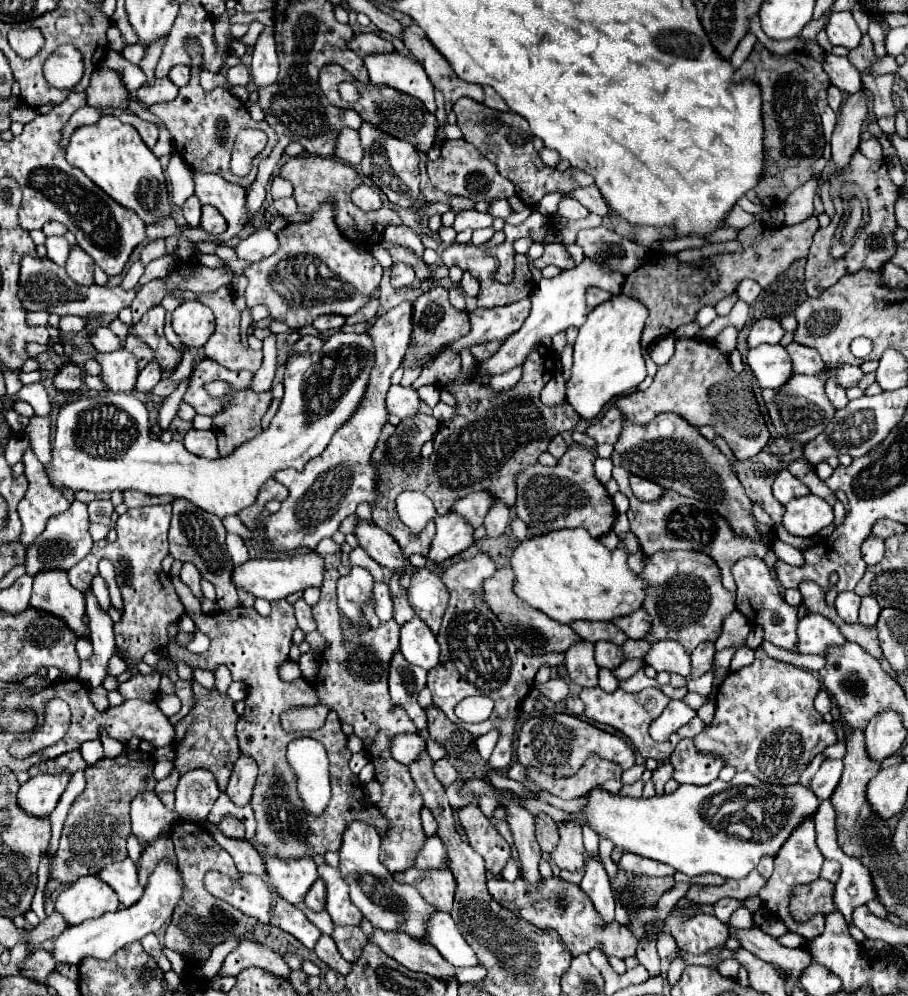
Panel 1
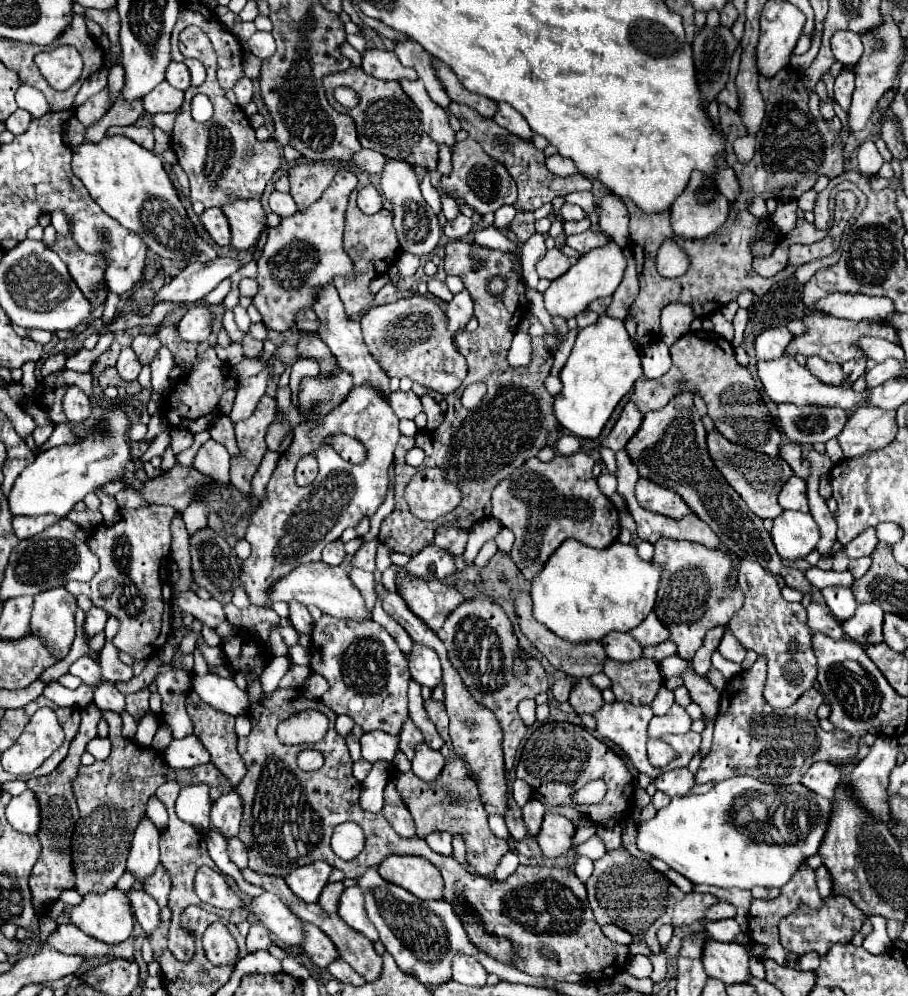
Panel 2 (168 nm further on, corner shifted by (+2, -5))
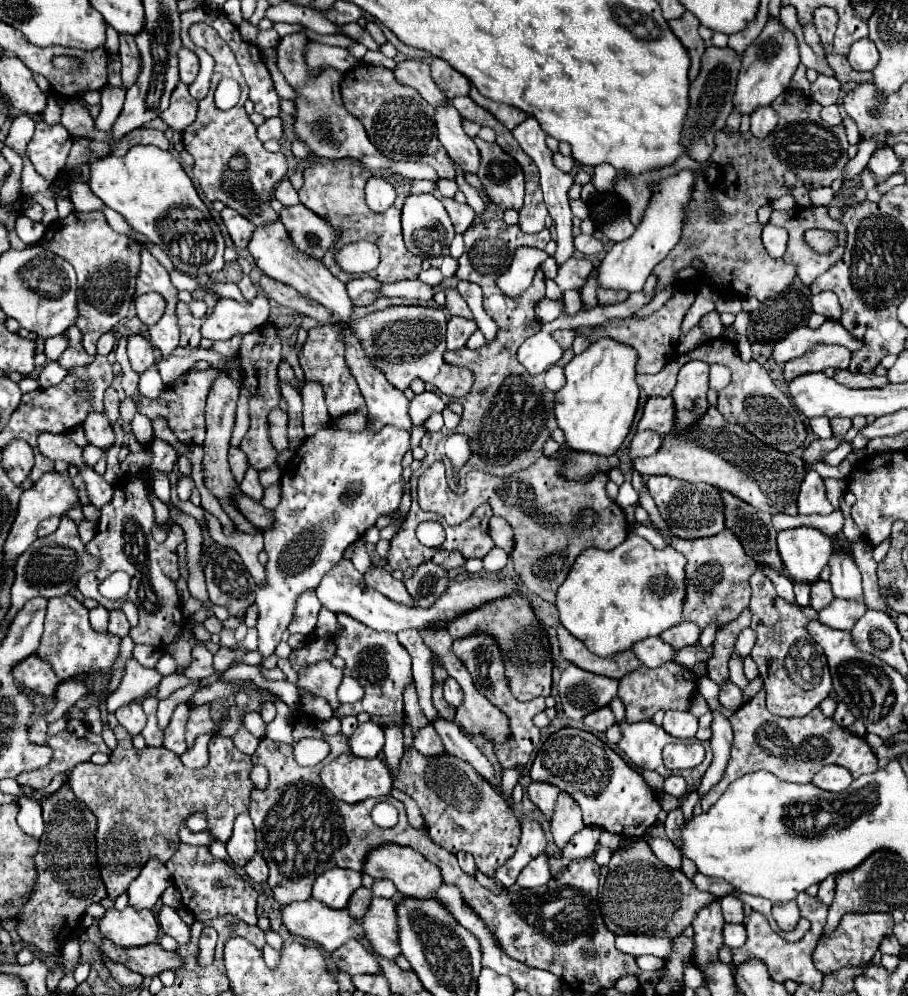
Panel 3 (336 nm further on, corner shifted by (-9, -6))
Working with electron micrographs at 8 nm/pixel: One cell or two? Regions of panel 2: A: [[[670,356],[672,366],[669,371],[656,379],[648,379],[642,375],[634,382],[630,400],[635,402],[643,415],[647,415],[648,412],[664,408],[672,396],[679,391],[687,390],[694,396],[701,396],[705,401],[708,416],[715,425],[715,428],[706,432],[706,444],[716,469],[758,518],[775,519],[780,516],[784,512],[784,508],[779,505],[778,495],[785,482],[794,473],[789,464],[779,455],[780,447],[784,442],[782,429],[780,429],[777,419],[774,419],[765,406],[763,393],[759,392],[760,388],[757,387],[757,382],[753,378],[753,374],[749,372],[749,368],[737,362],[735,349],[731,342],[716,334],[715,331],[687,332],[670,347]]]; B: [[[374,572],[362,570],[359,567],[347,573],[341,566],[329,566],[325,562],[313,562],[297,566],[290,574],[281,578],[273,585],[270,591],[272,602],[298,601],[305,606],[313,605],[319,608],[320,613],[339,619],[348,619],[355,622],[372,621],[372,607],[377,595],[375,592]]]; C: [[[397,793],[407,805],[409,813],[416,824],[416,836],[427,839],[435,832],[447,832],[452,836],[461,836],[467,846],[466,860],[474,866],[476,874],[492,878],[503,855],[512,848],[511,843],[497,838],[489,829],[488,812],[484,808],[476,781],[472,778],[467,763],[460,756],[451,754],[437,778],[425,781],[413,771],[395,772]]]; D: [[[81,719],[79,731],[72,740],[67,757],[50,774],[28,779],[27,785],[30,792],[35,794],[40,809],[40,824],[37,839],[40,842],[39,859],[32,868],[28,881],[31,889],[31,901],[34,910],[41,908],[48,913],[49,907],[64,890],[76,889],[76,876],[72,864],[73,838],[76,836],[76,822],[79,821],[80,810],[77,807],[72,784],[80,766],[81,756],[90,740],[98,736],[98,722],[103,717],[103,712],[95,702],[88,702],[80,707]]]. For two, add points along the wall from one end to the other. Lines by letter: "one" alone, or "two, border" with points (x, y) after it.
A: two, border (715, 426), (720, 433), (733, 442), (747, 445), (769, 455), (778, 455)
B: two, border (349, 573), (350, 579), (370, 608)
C: one
D: one

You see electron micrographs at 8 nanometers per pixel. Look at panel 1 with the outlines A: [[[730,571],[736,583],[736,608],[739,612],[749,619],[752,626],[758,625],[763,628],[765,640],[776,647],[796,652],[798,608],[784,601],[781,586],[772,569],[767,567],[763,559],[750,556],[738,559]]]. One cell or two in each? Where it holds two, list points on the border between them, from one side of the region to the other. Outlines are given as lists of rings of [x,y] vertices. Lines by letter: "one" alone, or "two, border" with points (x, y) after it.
A: one

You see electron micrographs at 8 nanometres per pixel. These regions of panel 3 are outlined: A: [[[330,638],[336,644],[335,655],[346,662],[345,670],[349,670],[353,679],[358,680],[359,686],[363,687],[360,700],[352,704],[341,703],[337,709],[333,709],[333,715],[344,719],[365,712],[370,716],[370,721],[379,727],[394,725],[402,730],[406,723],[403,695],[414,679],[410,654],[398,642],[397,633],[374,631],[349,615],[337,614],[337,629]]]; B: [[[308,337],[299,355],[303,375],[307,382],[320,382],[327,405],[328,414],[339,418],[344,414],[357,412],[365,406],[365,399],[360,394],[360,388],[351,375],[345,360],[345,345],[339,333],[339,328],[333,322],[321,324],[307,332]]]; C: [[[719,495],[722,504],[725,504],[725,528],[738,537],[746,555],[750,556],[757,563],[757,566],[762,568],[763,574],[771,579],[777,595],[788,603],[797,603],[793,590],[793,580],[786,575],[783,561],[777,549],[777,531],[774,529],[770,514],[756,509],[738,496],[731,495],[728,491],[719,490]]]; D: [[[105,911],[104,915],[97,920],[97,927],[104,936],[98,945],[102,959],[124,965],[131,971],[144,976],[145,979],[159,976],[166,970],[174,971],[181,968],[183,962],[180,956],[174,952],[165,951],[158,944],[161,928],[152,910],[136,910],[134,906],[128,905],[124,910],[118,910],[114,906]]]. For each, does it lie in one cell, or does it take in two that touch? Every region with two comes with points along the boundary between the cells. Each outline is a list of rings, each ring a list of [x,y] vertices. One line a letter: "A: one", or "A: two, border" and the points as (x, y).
A: one
B: one
C: two, border (760, 567), (765, 565), (785, 575)
D: two, border (104, 938), (120, 946), (127, 947), (157, 941)

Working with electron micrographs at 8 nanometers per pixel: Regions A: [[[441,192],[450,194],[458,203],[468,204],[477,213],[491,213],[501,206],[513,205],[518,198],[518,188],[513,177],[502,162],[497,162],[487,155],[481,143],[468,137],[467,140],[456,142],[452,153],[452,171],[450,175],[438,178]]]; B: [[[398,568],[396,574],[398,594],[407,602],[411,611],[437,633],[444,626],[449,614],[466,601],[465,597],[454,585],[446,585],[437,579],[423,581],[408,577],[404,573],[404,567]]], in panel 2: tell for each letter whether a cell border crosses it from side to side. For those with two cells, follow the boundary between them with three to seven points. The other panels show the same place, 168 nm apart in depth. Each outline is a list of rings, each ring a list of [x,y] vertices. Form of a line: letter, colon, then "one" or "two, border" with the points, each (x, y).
A: one
B: one

